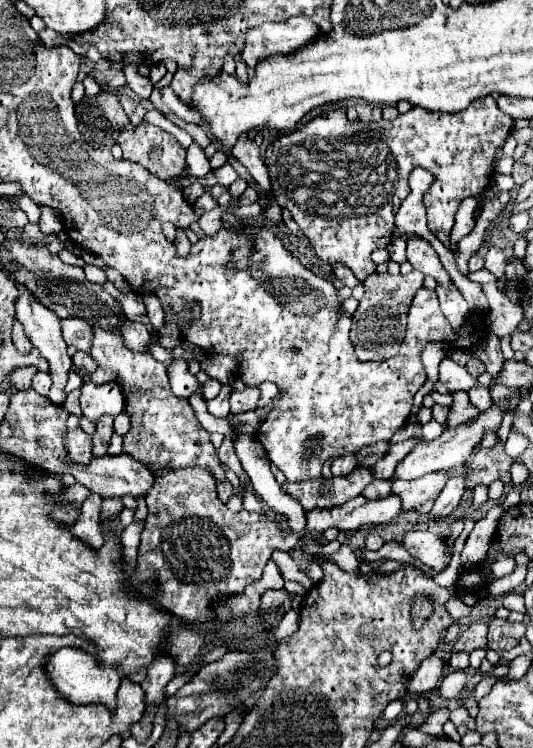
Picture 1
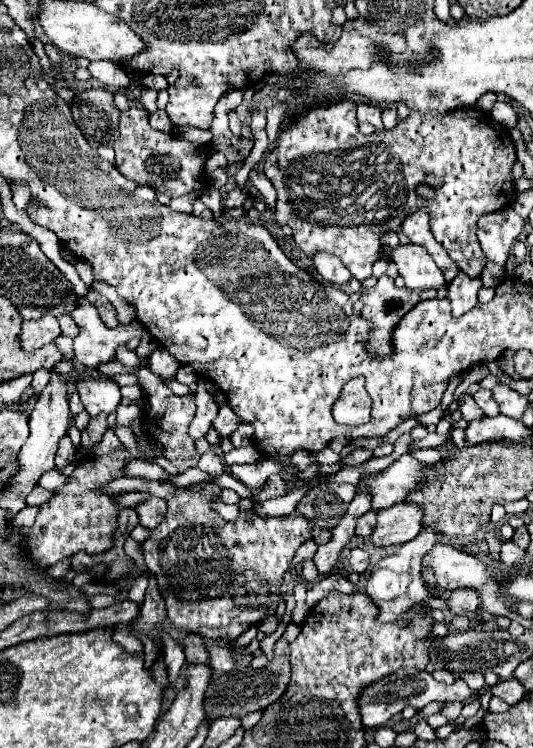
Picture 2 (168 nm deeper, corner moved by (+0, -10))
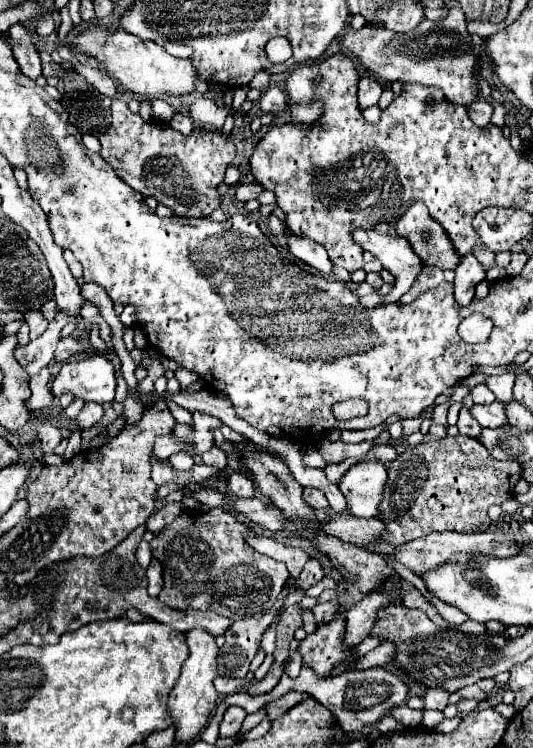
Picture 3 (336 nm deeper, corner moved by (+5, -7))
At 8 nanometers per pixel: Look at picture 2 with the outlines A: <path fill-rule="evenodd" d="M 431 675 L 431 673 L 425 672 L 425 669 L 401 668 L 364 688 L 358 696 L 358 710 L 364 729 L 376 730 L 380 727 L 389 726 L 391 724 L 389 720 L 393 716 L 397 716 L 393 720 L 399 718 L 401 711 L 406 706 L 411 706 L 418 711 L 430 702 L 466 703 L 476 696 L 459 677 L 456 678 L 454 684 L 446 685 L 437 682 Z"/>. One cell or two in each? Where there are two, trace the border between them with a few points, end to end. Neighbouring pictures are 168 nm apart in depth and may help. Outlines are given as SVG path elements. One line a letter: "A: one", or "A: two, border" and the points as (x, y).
A: one

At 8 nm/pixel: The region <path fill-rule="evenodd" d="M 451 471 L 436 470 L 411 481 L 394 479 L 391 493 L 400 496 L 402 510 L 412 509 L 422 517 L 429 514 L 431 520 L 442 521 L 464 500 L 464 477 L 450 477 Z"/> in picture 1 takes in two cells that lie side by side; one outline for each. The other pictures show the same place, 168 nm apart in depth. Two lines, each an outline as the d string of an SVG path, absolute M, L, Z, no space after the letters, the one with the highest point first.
M436 470L411 481L394 479L391 493L400 496L402 510L416 510L423 517L430 514L435 499L450 479L450 473L448 470Z
M460 475L450 477L441 494L435 499L433 509L429 514L431 520L442 521L448 515L452 515L458 505L464 501L462 499L464 491L464 477Z

